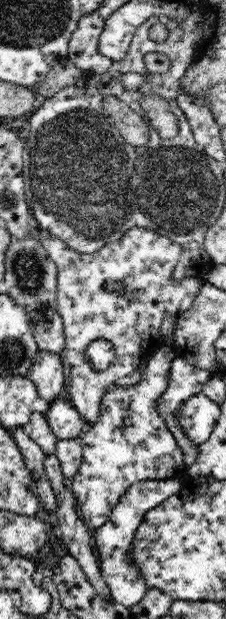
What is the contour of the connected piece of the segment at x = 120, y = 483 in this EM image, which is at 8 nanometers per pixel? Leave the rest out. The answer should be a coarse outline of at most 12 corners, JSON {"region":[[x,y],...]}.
{"region":[[169,344],[111,390],[70,479],[87,526],[132,484],[187,471],[156,409]]}

